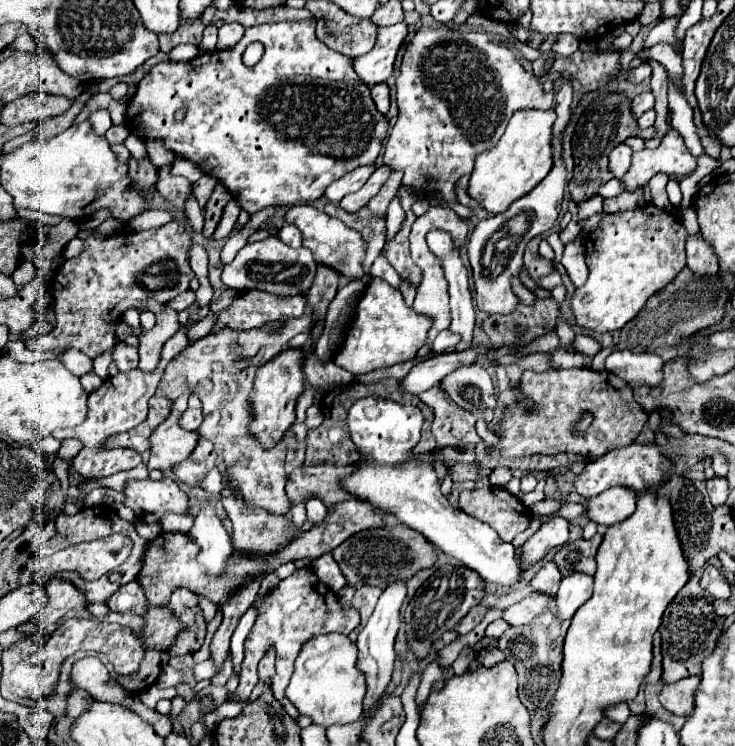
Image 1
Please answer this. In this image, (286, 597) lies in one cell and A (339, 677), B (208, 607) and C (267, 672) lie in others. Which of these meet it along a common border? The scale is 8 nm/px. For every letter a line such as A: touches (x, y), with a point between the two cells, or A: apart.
A: touches (294, 663)
B: apart
C: touches (274, 663)

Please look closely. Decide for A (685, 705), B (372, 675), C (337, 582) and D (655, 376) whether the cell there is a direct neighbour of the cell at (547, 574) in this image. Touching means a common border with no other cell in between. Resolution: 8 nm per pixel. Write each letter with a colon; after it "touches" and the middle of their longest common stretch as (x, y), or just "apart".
A: apart
B: apart
C: apart
D: apart

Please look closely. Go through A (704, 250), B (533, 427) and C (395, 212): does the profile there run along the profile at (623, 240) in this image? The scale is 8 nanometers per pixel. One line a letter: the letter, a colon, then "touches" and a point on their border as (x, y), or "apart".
A: touches (685, 251)
B: apart
C: apart

